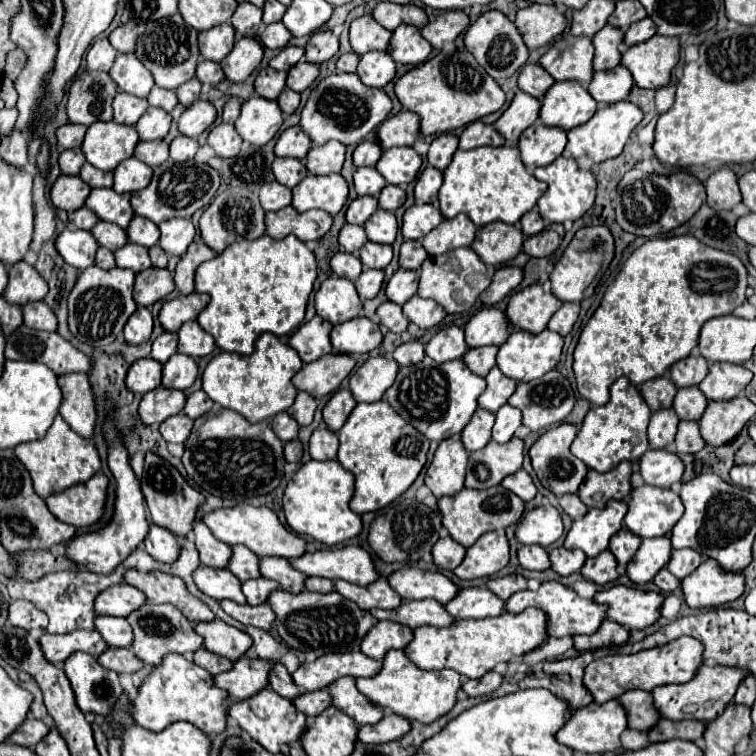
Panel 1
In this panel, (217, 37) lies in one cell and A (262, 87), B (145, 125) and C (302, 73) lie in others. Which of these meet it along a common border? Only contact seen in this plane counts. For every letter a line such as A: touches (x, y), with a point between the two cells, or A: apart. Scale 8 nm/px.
A: apart
B: apart
C: apart

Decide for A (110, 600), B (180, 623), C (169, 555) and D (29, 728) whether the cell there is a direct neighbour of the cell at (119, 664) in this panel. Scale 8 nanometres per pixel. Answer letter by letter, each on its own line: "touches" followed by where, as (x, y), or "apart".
A: apart
B: touches (137, 656)
C: apart
D: apart

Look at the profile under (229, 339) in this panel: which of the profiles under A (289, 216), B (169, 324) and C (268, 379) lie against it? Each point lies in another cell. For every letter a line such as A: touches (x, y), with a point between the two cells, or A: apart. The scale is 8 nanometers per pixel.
A: touches (284, 237)
B: touches (206, 305)
C: touches (254, 344)

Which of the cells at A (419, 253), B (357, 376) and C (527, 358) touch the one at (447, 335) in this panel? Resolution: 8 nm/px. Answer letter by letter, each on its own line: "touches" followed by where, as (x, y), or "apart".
A: apart
B: apart
C: apart

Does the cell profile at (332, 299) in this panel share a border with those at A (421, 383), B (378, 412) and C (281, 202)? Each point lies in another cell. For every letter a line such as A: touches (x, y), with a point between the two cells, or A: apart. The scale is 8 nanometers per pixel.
A: apart
B: apart
C: apart

